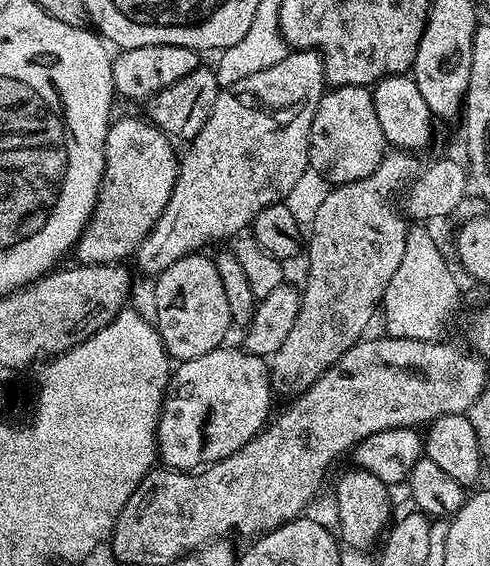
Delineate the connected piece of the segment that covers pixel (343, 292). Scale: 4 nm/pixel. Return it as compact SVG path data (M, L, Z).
M409 152L386 153L385 159L379 168L375 168L375 172L371 172L371 176L333 186L330 194L318 204L313 214L313 235L307 238L309 275L305 278L305 290L303 286L300 291L301 307L291 332L287 332L287 340L283 340L283 344L279 344L271 356L271 385L274 391L281 393L282 390L288 396L300 396L307 387L314 386L323 372L331 369L356 342L366 337L365 329L372 324L376 314L378 317L387 284L391 276L395 276L407 248L407 218L402 211L402 215L397 211L393 198L401 193L404 195L422 169L423 162L415 157Z

